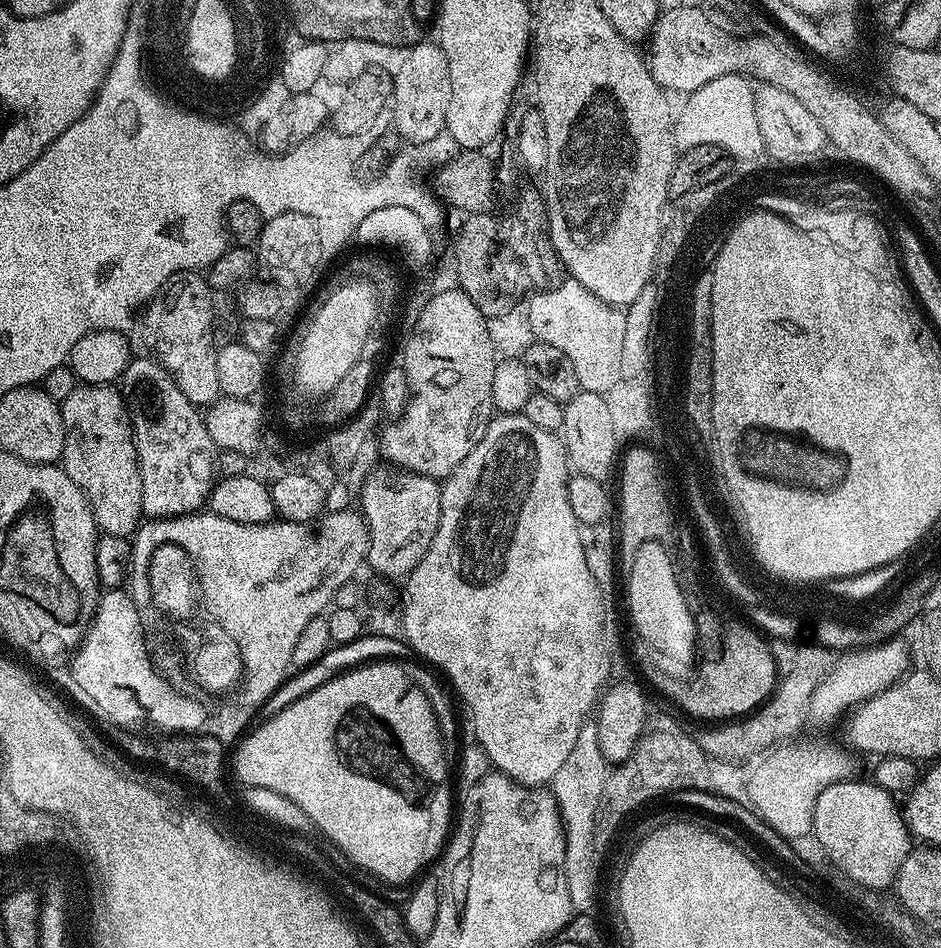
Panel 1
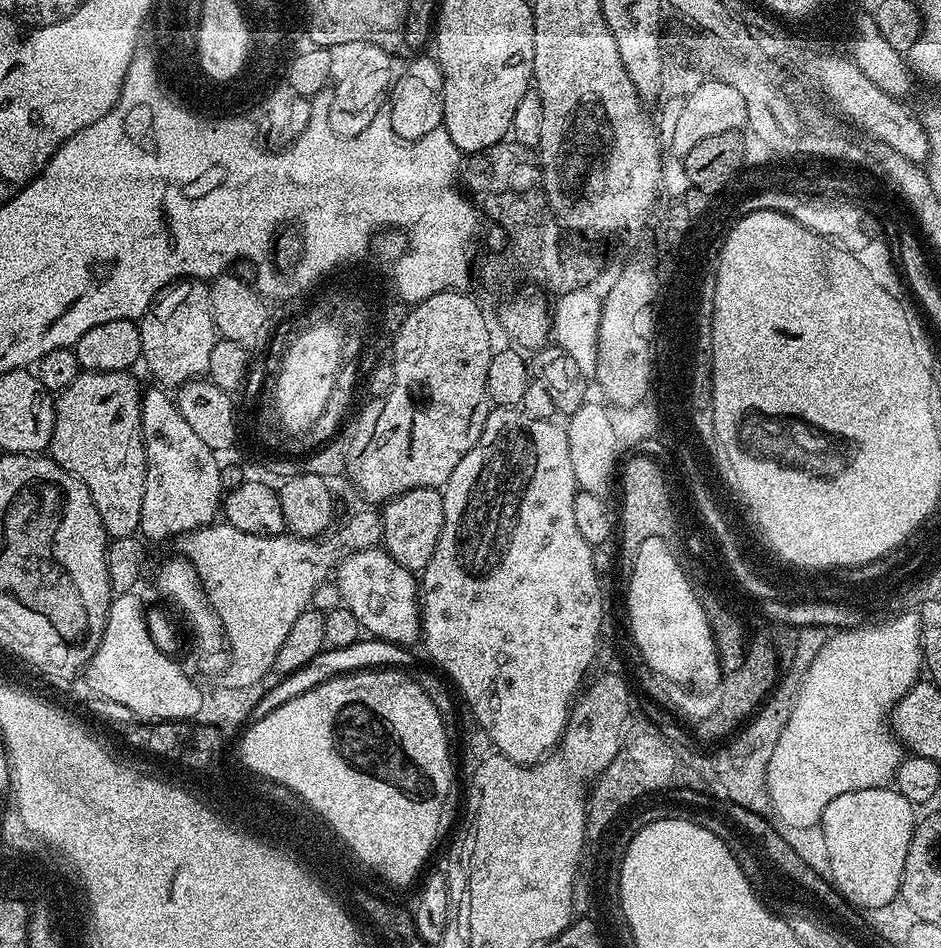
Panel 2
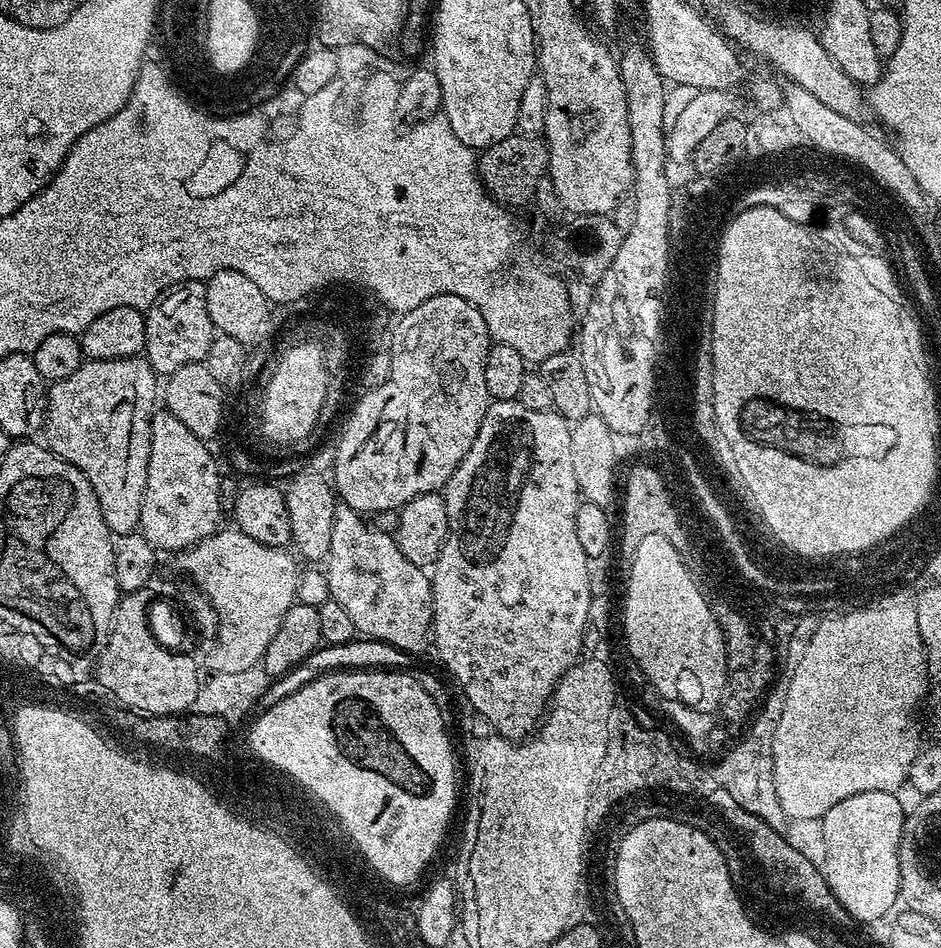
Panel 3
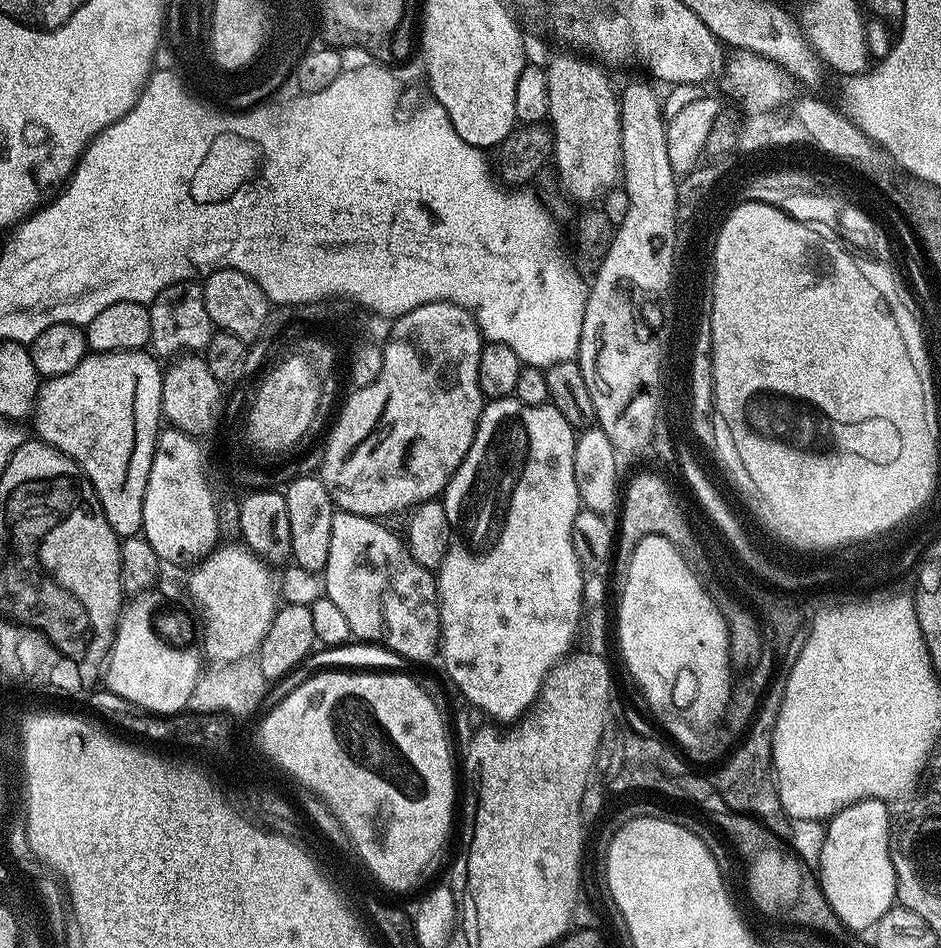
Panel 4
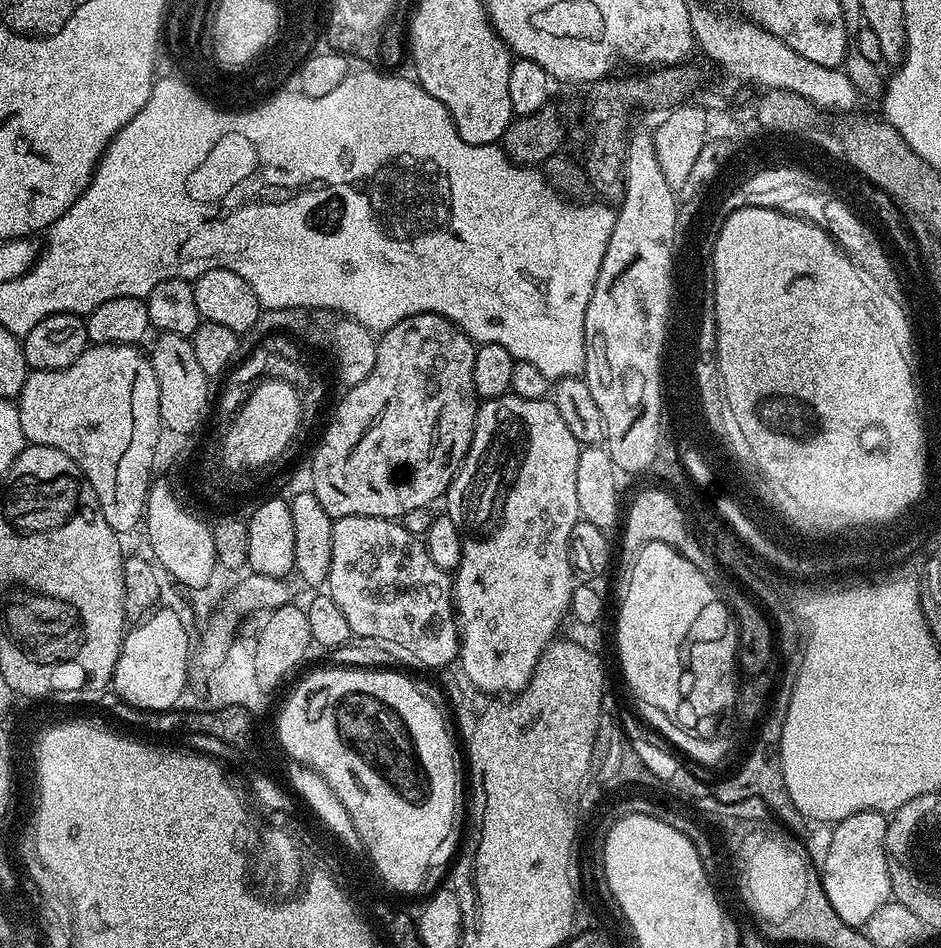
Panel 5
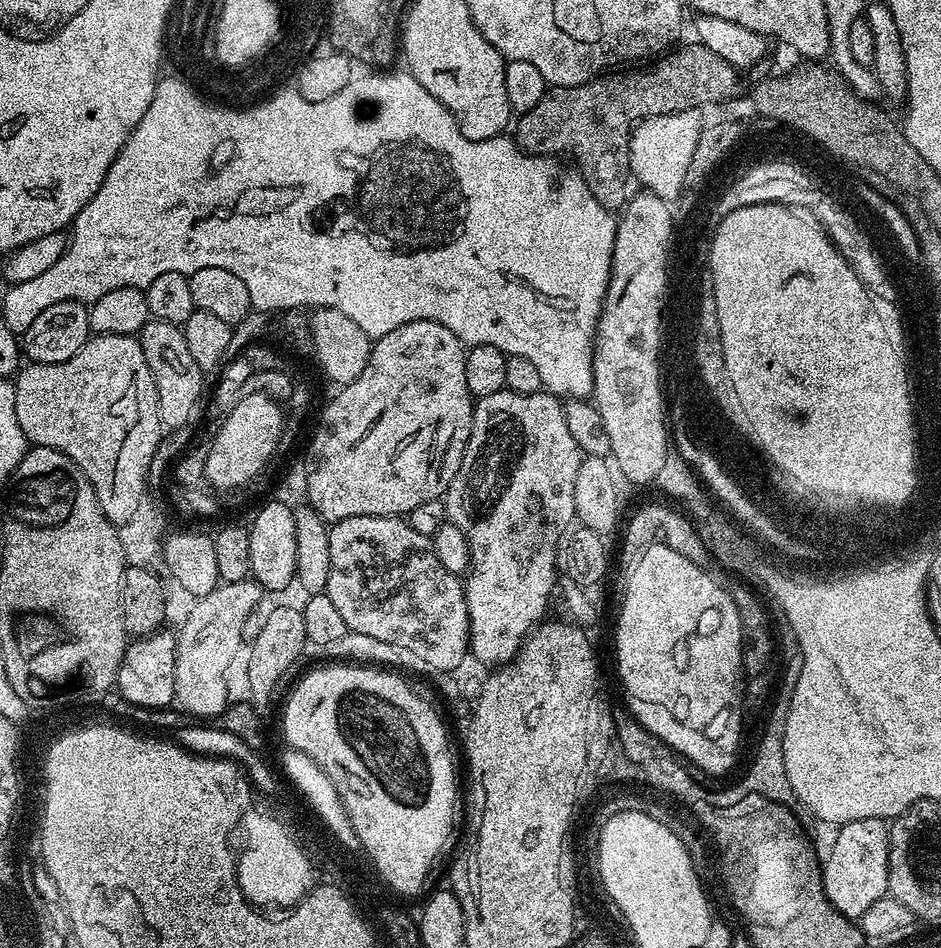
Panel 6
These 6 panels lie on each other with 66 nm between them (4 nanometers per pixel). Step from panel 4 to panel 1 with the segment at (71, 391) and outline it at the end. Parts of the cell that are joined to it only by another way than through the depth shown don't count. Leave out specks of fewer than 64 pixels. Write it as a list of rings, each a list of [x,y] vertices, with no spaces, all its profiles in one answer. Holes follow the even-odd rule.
[[[112,384],[77,386],[60,404],[64,445],[59,463],[84,491],[97,529],[106,536],[131,537],[142,523],[142,474],[125,393]]]

